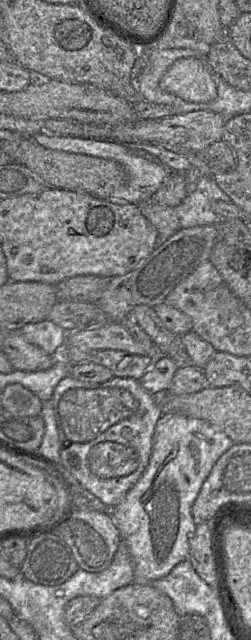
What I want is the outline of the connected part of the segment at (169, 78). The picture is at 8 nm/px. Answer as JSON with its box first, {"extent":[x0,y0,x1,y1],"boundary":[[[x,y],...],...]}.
{"extent":[159,57,217,103],"boundary":[[[193,57],[177,59],[162,76],[159,86],[163,91],[186,102],[205,103],[213,101],[217,97],[216,83],[213,80],[212,71],[206,65],[206,57],[205,60]]]}

